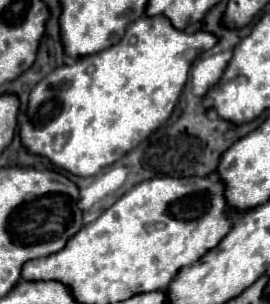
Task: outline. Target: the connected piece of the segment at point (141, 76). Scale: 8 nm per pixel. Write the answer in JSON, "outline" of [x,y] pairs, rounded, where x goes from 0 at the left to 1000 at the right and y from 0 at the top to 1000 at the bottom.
{"outline":[[[522,53],[500,66],[456,132],[396,164],[293,191],[263,217],[226,217],[167,250],[107,316],[100,388],[78,401],[78,461],[122,507],[174,513],[204,546],[293,572],[352,579],[367,559],[411,546],[493,493],[530,454],[581,428],[641,375],[656,329],[685,289],[707,184],[752,164],[781,164],[804,145],[804,118],[781,105],[693,112],[656,99],[619,53]]]}

